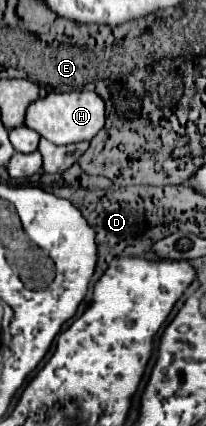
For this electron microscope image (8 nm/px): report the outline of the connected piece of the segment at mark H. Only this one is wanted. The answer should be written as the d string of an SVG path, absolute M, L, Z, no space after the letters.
M53 92L29 106L25 124L53 144L91 140L105 124L105 102L95 92Z

